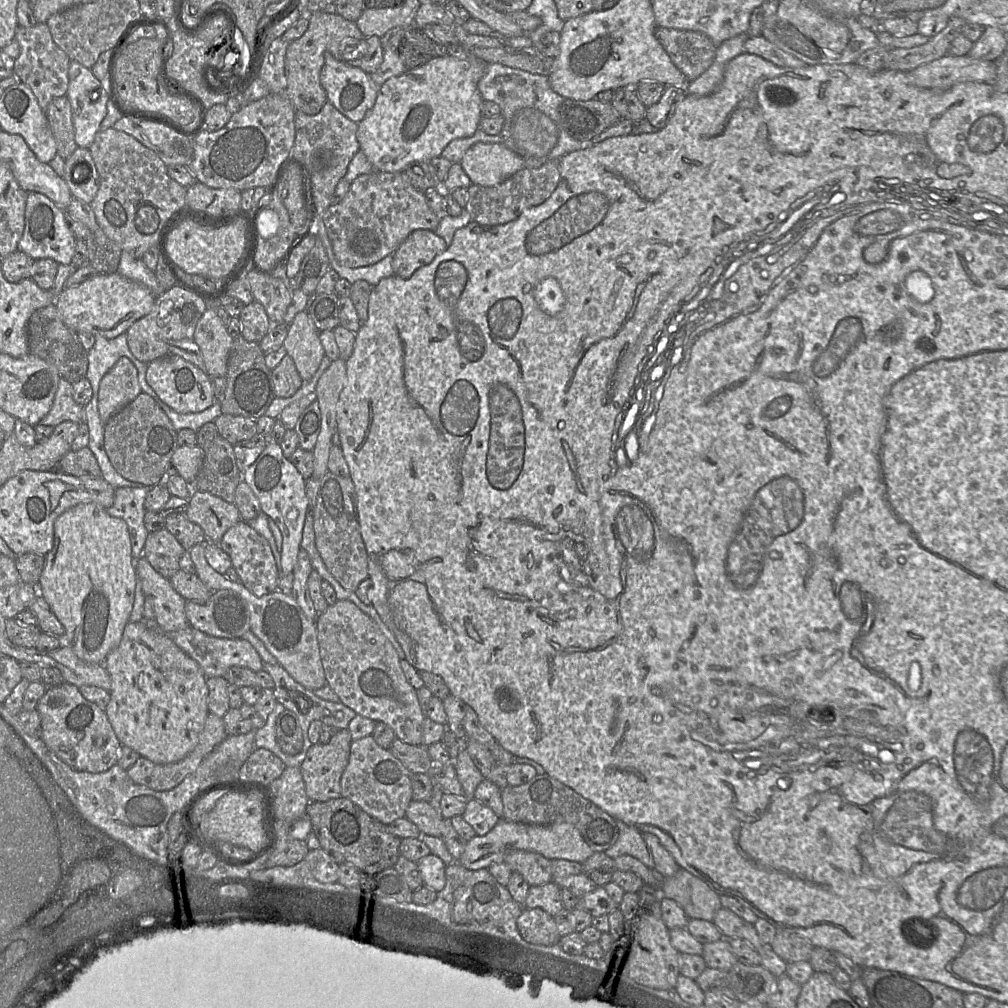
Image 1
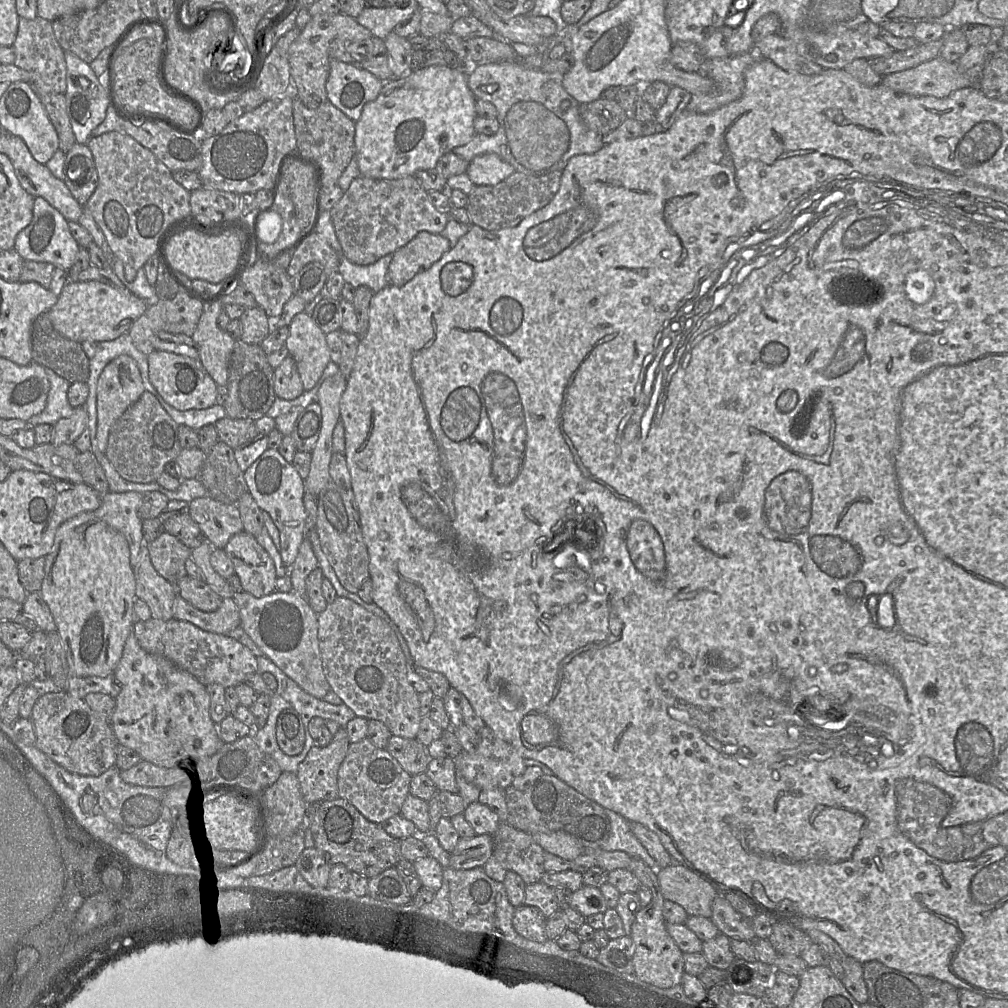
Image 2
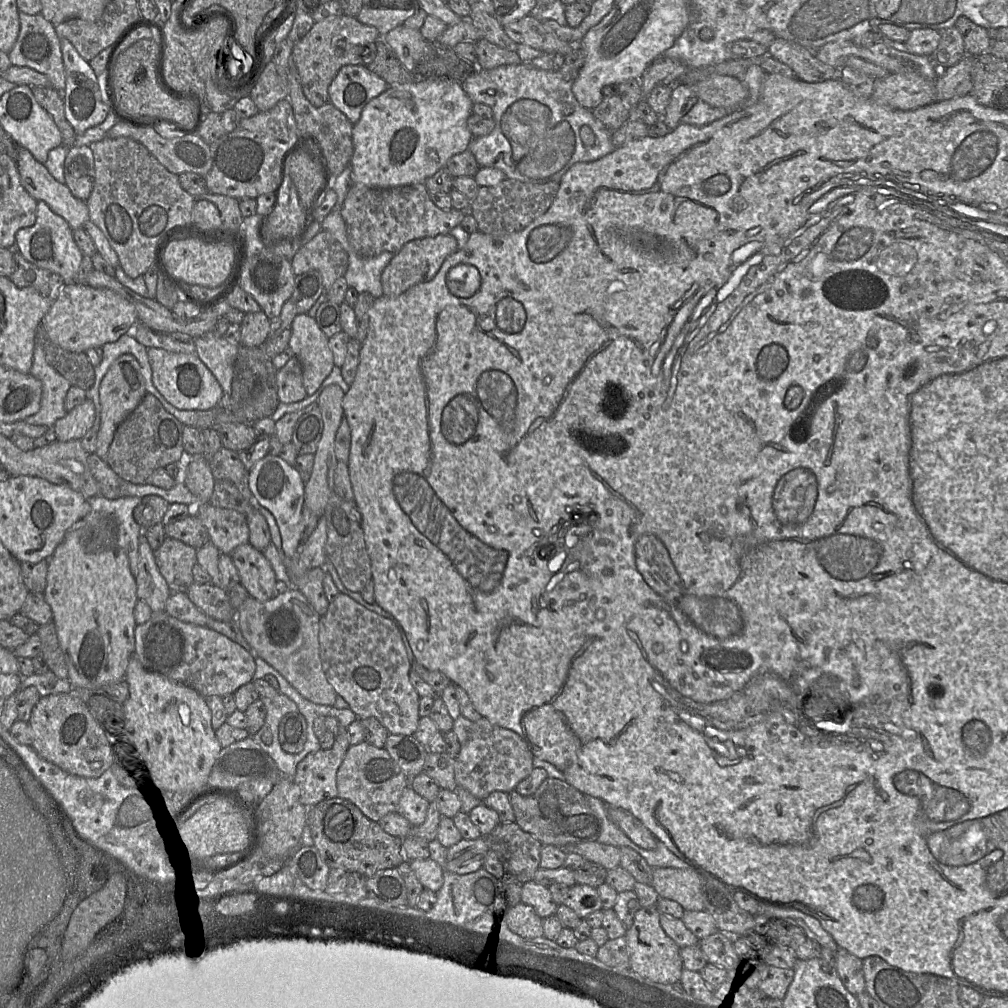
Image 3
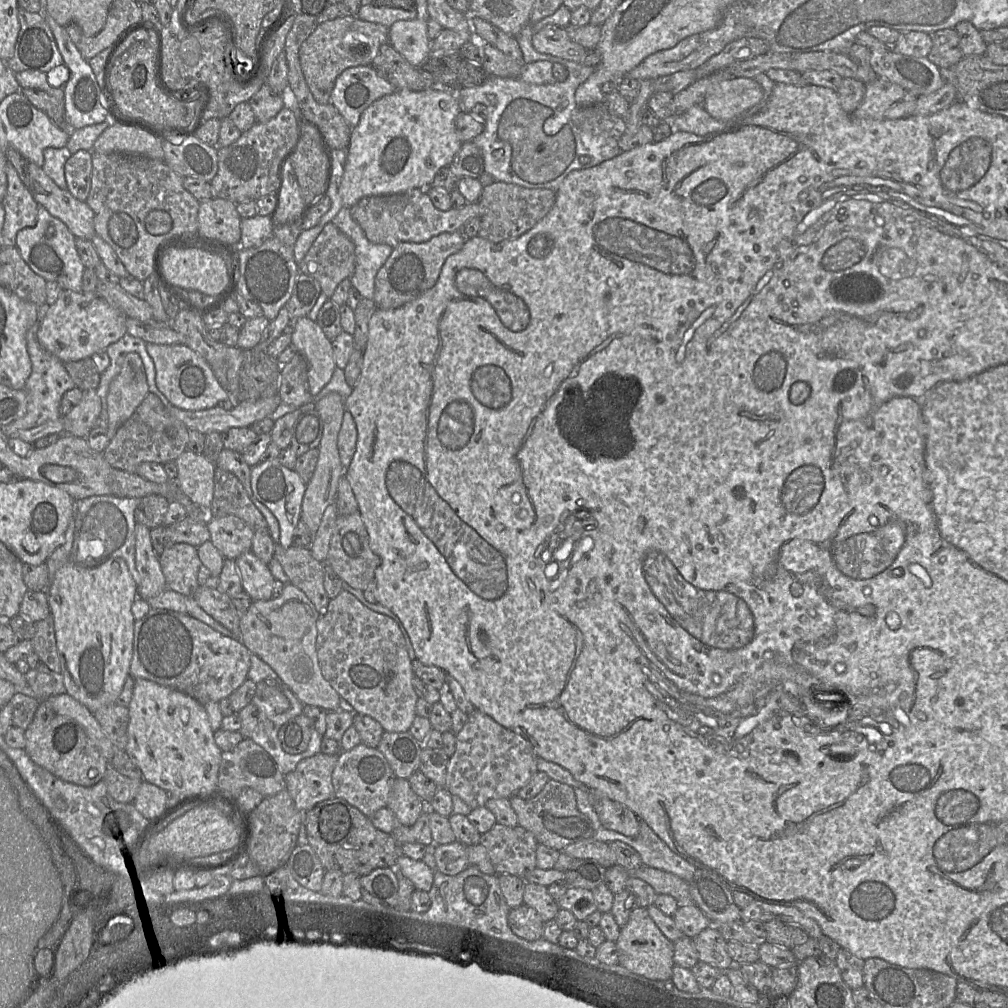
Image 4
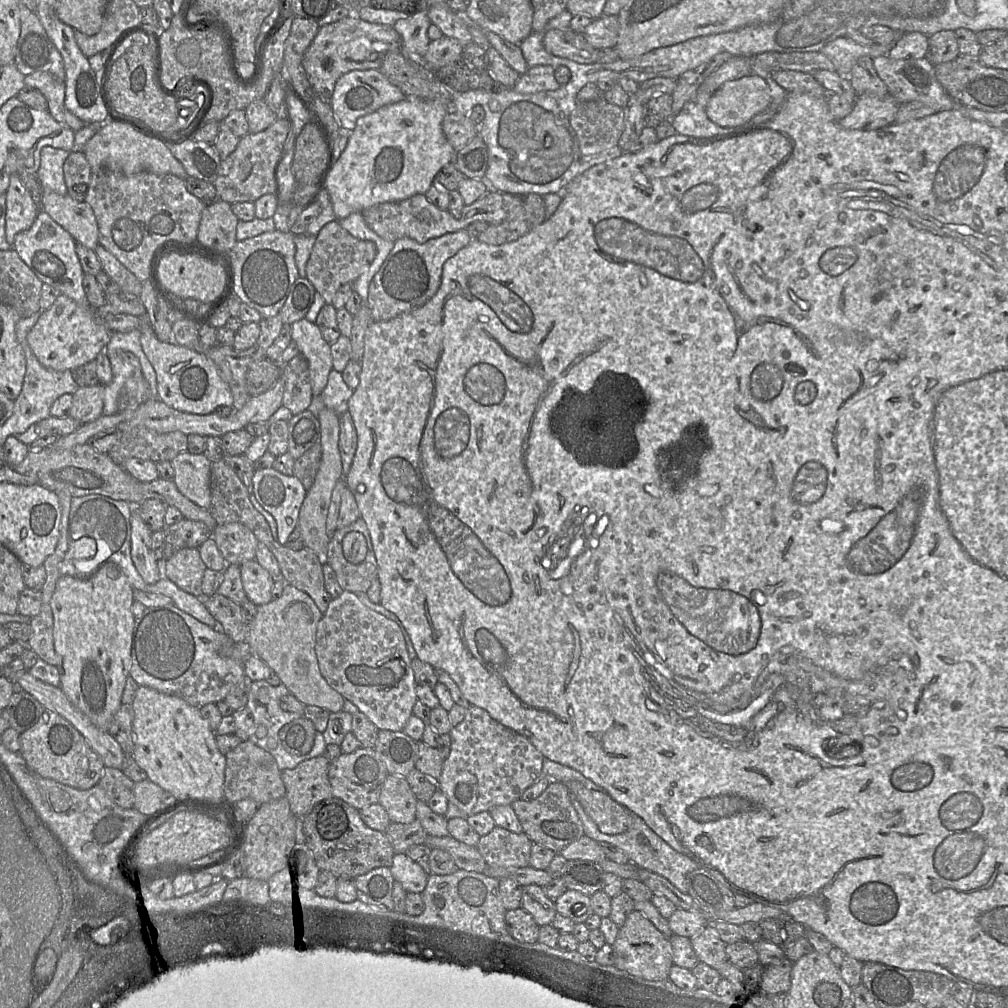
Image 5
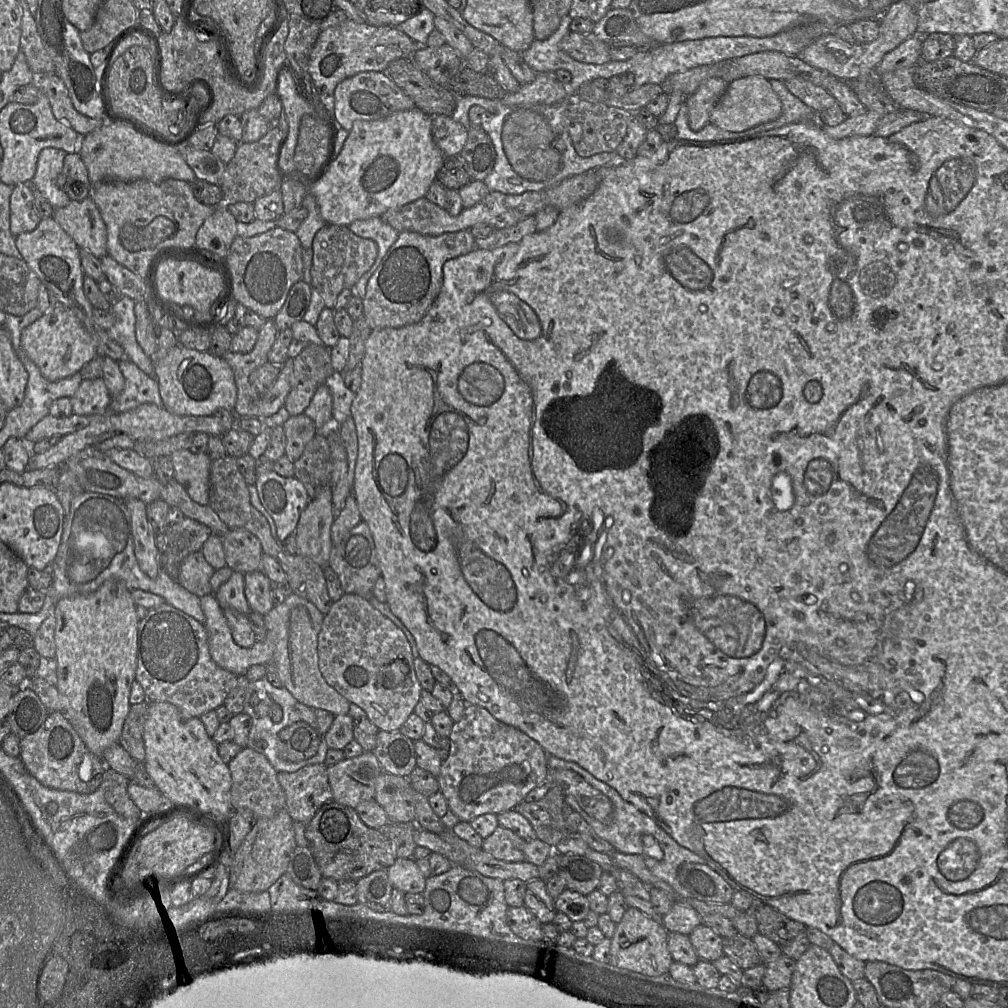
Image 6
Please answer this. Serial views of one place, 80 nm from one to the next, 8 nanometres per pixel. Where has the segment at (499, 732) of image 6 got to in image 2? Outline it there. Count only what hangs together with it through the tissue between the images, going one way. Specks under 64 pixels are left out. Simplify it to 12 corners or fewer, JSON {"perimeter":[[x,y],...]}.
{"perimeter":[[487,725],[475,752],[453,758],[480,790],[508,788],[524,758]]}

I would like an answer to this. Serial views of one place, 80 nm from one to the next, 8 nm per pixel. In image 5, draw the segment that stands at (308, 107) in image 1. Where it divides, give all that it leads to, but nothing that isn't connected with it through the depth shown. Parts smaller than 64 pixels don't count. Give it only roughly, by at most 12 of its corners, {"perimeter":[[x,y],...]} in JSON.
{"perimeter":[[354,13],[319,27],[302,65],[330,102],[336,81],[400,52],[393,26]]}

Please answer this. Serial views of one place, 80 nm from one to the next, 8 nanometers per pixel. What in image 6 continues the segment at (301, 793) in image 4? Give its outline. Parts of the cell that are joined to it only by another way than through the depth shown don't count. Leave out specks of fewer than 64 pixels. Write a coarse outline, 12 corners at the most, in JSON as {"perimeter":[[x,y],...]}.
{"perimeter":[[325,763],[278,772],[285,809],[308,824],[333,800]]}

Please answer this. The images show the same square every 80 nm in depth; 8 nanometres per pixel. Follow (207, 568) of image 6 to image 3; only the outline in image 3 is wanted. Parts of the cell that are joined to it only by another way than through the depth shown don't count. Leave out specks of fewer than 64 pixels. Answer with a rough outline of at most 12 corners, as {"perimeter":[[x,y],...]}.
{"perimeter":[[170,537],[154,551],[172,593],[194,582],[196,548]]}

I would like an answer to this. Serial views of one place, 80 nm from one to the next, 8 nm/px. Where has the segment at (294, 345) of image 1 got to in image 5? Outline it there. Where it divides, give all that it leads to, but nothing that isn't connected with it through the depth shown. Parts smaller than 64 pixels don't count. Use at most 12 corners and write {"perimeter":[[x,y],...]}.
{"perimeter":[[314,322],[291,324],[292,341],[308,362],[312,397],[333,368],[330,345]]}

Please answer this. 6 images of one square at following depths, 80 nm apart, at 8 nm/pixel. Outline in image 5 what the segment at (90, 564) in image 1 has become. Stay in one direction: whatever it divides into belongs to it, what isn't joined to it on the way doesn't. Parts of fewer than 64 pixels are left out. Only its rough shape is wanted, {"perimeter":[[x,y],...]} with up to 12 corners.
{"perimeter":[[121,568],[60,576],[60,688],[108,731],[131,667]]}

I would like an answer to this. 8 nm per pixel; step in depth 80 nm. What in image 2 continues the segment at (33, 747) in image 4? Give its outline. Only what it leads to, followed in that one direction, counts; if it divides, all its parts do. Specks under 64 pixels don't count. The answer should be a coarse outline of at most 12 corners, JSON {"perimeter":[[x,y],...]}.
{"perimeter":[[68,691],[39,697],[35,746],[67,771],[116,764],[108,720]]}

